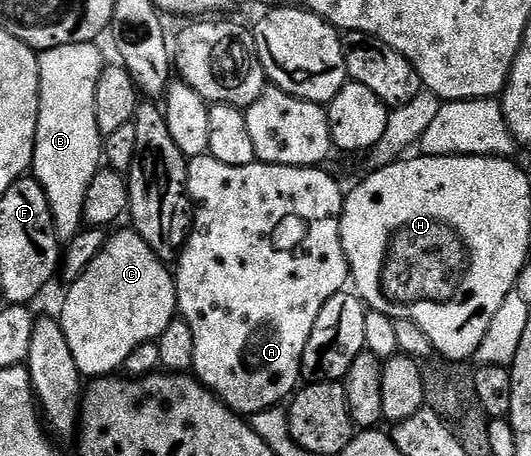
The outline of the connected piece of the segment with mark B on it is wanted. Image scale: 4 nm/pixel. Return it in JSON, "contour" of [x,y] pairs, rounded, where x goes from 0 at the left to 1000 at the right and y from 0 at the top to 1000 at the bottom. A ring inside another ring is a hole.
{"contour":[[[185,94],[107,101],[90,114],[73,114],[73,257],[66,296],[66,349],[62,386],[85,417],[100,469],[104,507],[121,529],[137,524],[158,489],[160,425],[168,425],[168,399],[185,382],[198,351],[198,300],[183,285],[183,180],[198,147],[194,114]]]}

